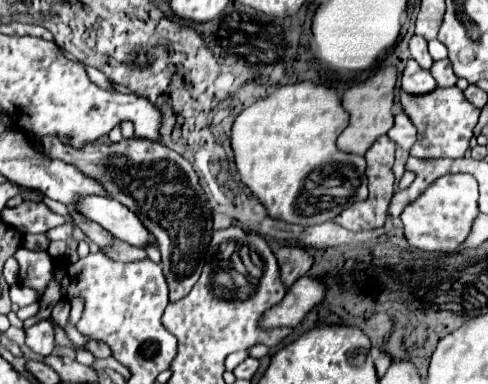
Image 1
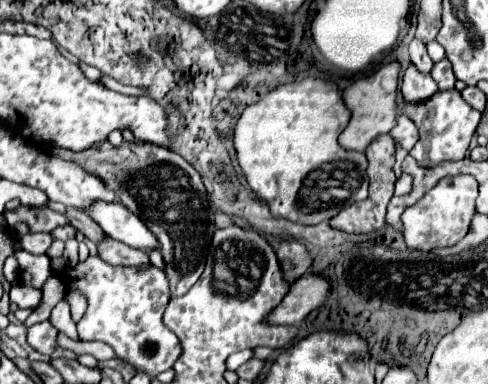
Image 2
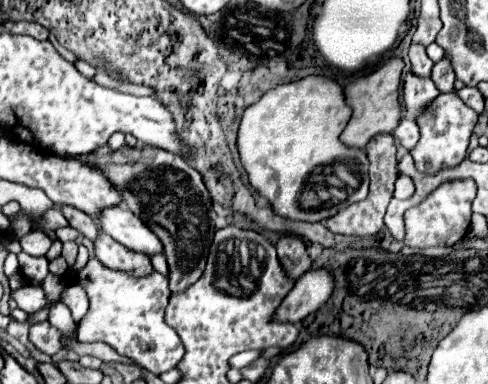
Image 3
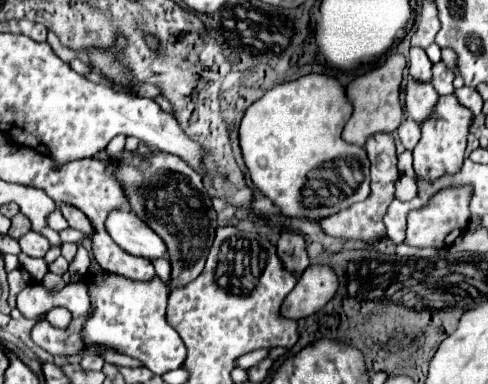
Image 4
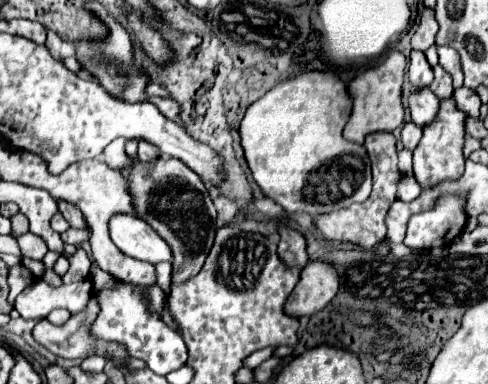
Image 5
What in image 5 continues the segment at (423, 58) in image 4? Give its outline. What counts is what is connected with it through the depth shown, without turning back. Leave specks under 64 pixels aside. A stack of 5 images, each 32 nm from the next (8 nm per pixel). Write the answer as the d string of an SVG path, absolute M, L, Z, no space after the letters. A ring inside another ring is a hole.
M412 52L410 54L410 66L408 66L408 78L410 86L414 90L426 88L432 82L432 68L426 64L426 56L422 52Z

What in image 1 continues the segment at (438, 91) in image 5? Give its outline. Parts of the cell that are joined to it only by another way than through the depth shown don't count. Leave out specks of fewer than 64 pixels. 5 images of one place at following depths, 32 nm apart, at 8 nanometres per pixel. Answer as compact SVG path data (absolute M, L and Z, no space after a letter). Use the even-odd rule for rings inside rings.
M446 58L446 60L438 60L438 62L434 62L434 66L432 66L432 76L434 76L434 80L436 80L436 84L440 86L440 88L448 88L448 86L454 86L456 84L456 74L452 72L452 64L450 64L450 60Z

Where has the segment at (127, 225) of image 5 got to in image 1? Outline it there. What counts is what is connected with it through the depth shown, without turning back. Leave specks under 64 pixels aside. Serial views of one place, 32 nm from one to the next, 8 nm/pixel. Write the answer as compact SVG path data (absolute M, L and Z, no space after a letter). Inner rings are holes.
M88 196L80 200L76 206L78 212L84 216L90 216L90 220L98 222L104 230L108 230L114 238L136 246L146 248L148 244L154 244L154 236L144 228L140 218L134 216L124 204L116 200L104 200L102 196Z

